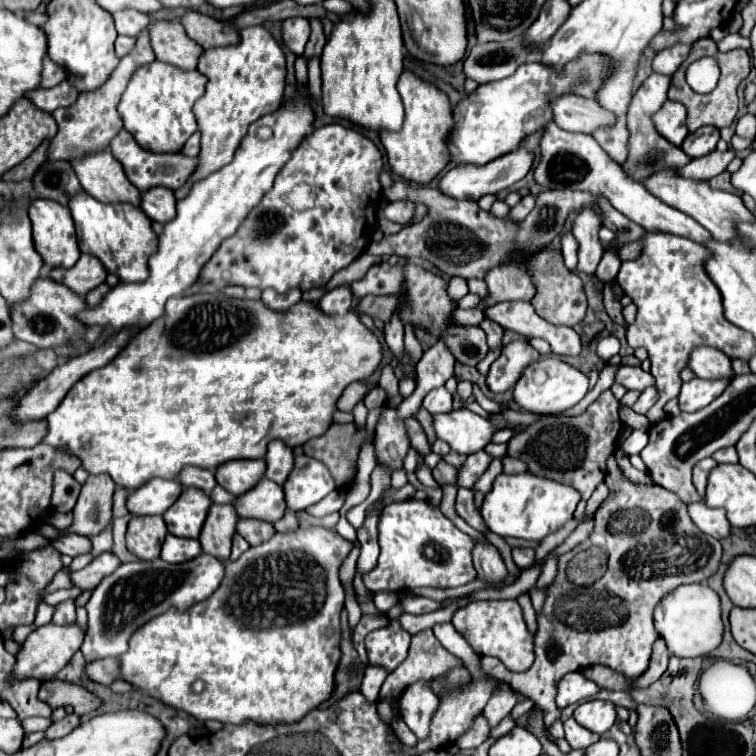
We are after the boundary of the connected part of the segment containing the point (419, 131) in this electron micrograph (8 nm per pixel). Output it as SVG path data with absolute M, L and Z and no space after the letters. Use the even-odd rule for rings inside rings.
M405 71L399 77L397 89L405 105L405 125L403 125L403 131L397 131L397 133L381 131L381 141L395 175L407 181L415 181L419 185L429 185L449 163L447 139L453 131L451 105L443 91L439 91L431 83L417 79L409 71Z

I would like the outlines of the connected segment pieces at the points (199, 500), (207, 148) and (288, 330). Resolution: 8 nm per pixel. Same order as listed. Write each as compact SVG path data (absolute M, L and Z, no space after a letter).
M195 487L183 489L183 495L179 495L179 499L163 515L169 533L177 537L197 539L209 507L211 507L211 499L203 491Z
M245 27L239 31L241 43L233 47L207 49L199 59L199 71L209 79L205 95L193 105L193 113L201 131L199 171L175 191L177 199L189 195L193 183L205 179L219 167L233 159L241 139L247 135L247 127L259 117L273 113L283 103L285 91L285 55L279 43L263 27Z
M223 293L185 295L183 299L169 299L163 319L157 319L155 323L151 323L151 327L147 327L147 331L135 335L135 339L131 339L131 343L109 365L87 373L71 387L61 405L47 417L49 433L43 439L43 443L49 443L53 447L67 447L73 455L77 455L83 461L83 467L91 475L109 473L117 485L127 489L137 489L155 477L175 479L179 471L187 465L213 471L213 467L219 467L221 463L227 463L231 459L263 459L267 443L273 439L281 439L283 443L287 443L287 447L295 447L303 445L313 437L323 435L333 425L337 399L341 397L345 387L353 381L369 379L377 371L381 359L383 345L353 311L345 311L343 315L323 315L323 311L319 311L319 305L309 301L299 301L295 307L289 307L287 311L271 311L261 301L231 299Z

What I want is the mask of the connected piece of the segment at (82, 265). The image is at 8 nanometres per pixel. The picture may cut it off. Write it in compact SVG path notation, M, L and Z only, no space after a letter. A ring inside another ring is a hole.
M83 253L71 269L51 269L47 273L47 277L57 283L67 285L71 291L75 291L79 295L87 295L91 289L105 283L107 271L105 271L103 263L99 263L99 259L95 259L95 255Z

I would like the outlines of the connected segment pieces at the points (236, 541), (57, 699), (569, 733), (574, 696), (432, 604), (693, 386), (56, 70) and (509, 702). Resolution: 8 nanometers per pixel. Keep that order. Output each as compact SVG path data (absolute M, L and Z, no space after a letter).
M235 535L235 537L233 537L233 551L231 551L229 561L237 561L237 559L239 559L239 555L241 555L241 553L245 553L247 549L249 549L249 543L247 543L241 535Z
M51 679L41 683L39 699L45 701L51 709L73 707L77 715L85 715L101 705L101 701L93 693L89 693L85 687L69 681L61 681L61 679Z
M573 717L567 719L563 723L563 727L565 727L565 739L569 741L569 745L573 749L585 749L585 747L589 747L589 745L599 741L599 735L595 735L593 731L581 727Z
M573 671L567 673L561 681L559 681L559 693L557 693L557 707L563 709L567 705L579 703L581 699L591 699L595 693L599 691L599 687L585 679L581 671Z
M407 597L401 601L401 605L403 605L405 613L411 613L411 615L423 615L423 613L431 613L431 611L441 609L441 603L425 599L425 597Z
M693 379L689 383L683 383L681 387L681 395L679 395L679 407L681 411L699 411L703 407L707 407L707 403L711 403L713 399L717 399L725 387L729 385L729 381L721 379L721 381L709 381L709 379Z
M45 57L45 69L43 69L43 81L41 87L55 87L59 85L67 75L63 73L61 65L55 65L51 57Z
M503 687L503 691L499 691L499 695L491 695L487 707L483 709L483 715L487 717L491 727L495 727L505 715L511 713L511 709L515 705L517 705L515 695L511 695L511 691L507 691L507 687Z

